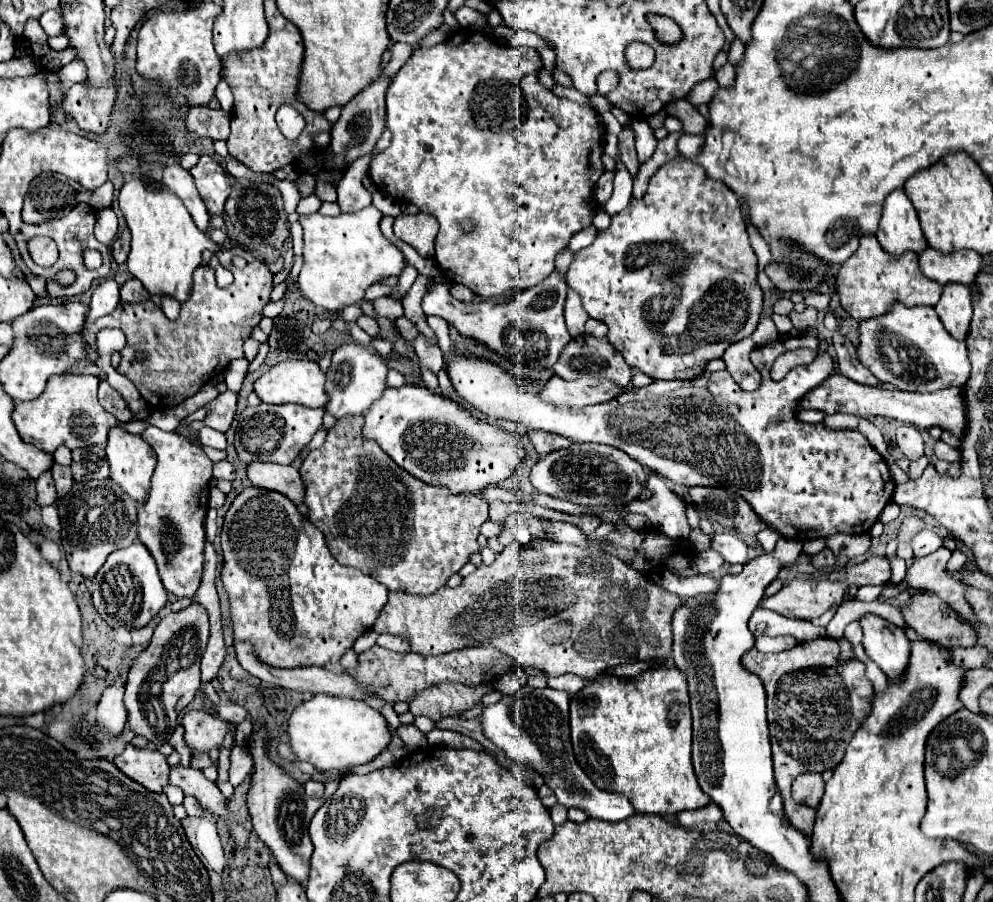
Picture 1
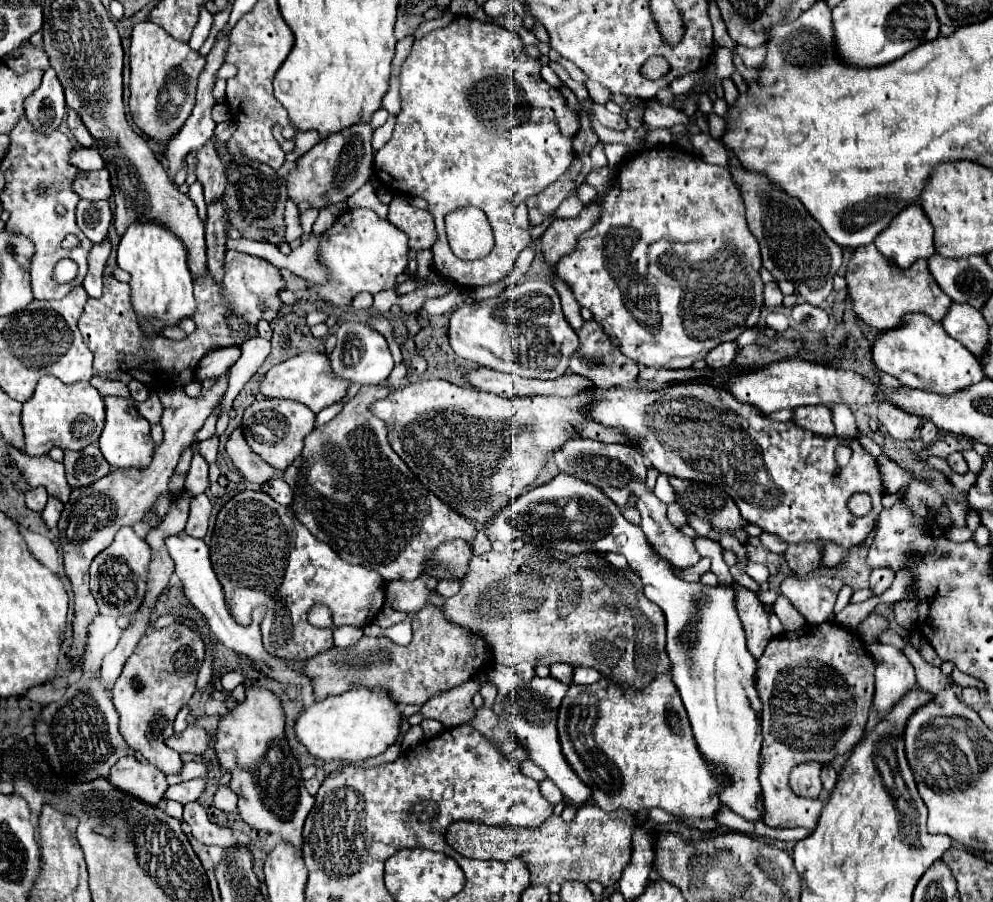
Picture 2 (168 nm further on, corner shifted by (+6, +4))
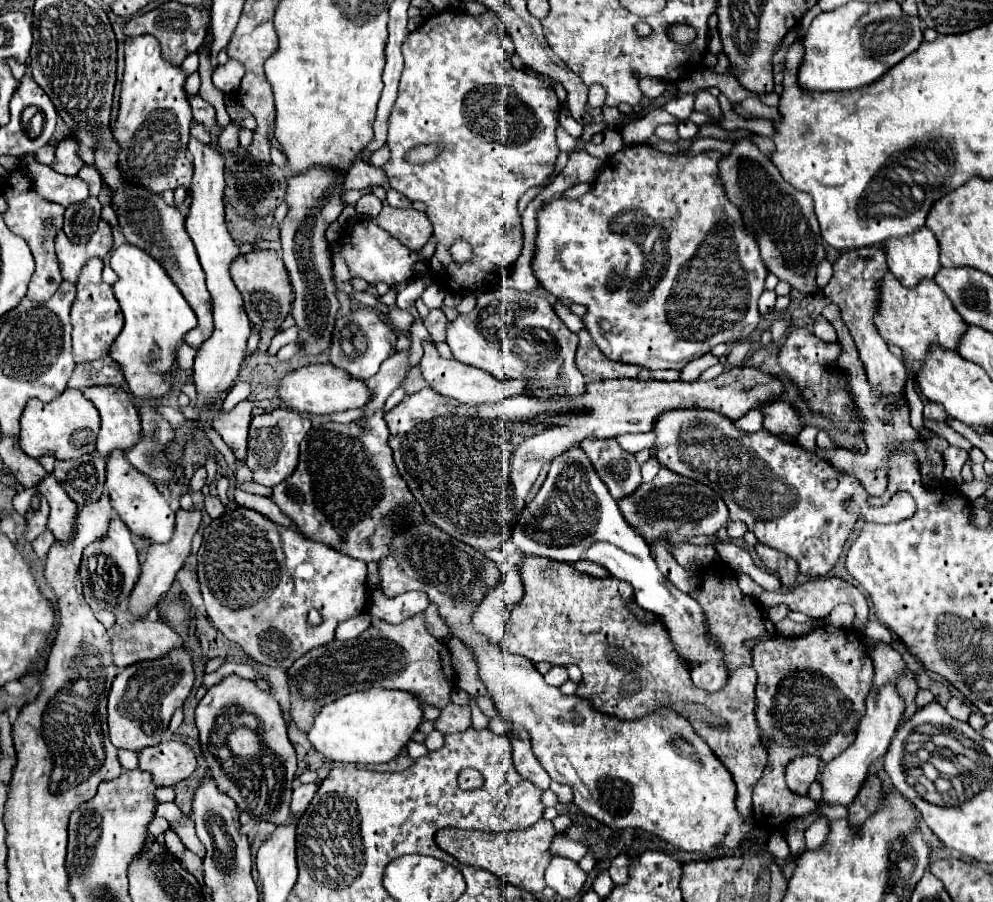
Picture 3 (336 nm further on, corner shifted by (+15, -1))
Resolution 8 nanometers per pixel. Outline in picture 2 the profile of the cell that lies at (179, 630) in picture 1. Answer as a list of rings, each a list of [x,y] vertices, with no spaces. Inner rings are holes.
[[[183,624],[151,630],[141,638],[135,652],[127,658],[121,676],[113,686],[113,706],[119,714],[121,736],[135,752],[141,752],[149,764],[157,766],[165,774],[177,774],[183,766],[181,756],[167,748],[165,740],[173,734],[177,712],[195,692],[195,680],[203,658],[205,644],[199,632]]]

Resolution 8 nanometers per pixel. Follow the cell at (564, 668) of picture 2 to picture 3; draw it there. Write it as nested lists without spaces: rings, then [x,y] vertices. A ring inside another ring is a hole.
[[[552,667],[546,675],[544,675],[546,683],[552,685],[552,687],[560,687],[564,681],[568,681],[568,673],[566,673],[566,667]]]

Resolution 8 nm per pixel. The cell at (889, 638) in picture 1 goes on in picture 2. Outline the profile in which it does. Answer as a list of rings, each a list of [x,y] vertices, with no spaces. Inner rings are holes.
[[[877,644],[869,646],[869,652],[877,660],[875,668],[877,686],[875,686],[873,708],[877,710],[879,718],[883,718],[891,712],[893,704],[897,704],[901,696],[905,696],[905,692],[915,688],[915,670],[907,660],[907,656],[895,650],[893,646]]]

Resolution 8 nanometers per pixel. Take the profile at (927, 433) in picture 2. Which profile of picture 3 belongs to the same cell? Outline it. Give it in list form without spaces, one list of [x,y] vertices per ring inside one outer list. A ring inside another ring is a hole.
[[[924,403],[924,419],[934,419],[934,421],[944,421],[948,419],[944,409],[940,409],[940,405],[934,403]]]

